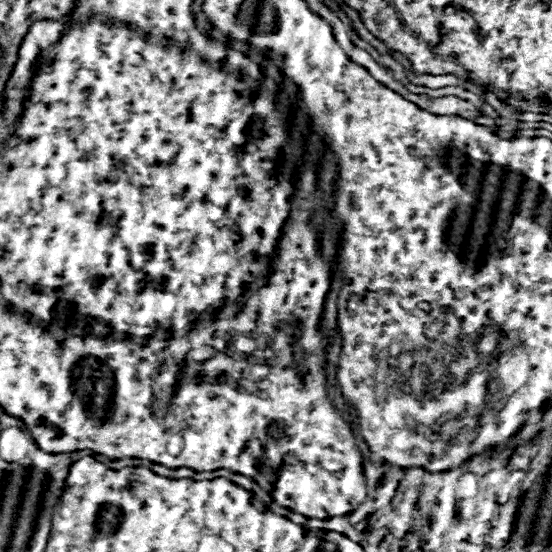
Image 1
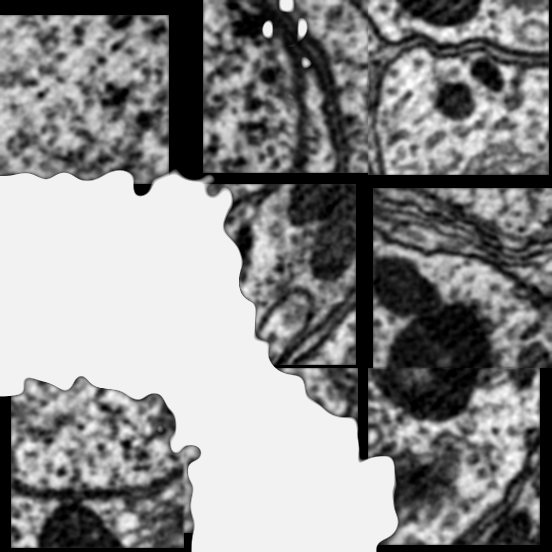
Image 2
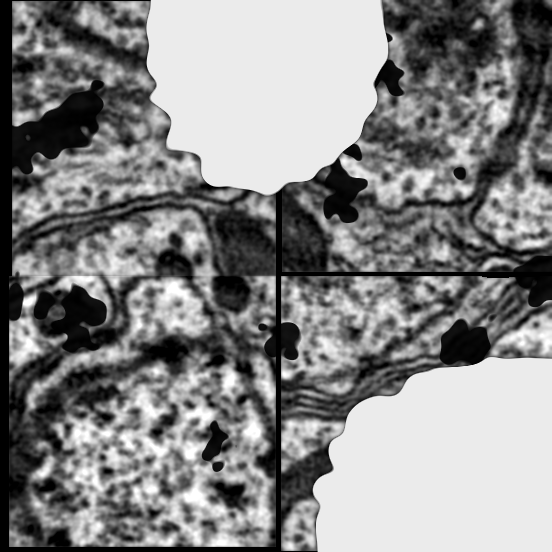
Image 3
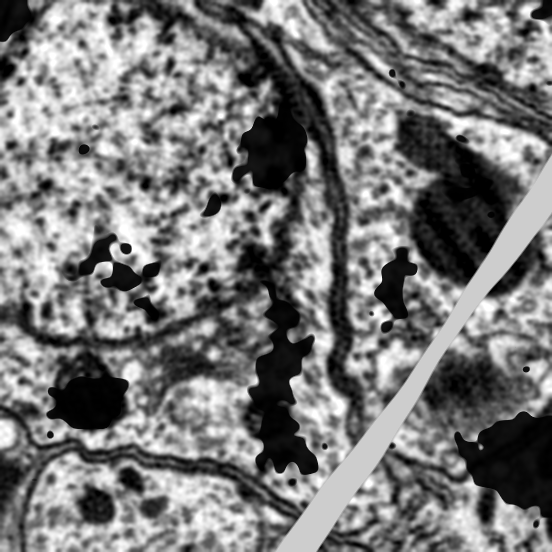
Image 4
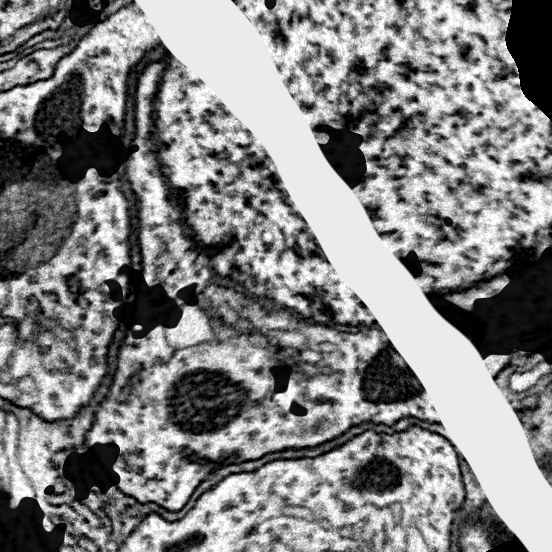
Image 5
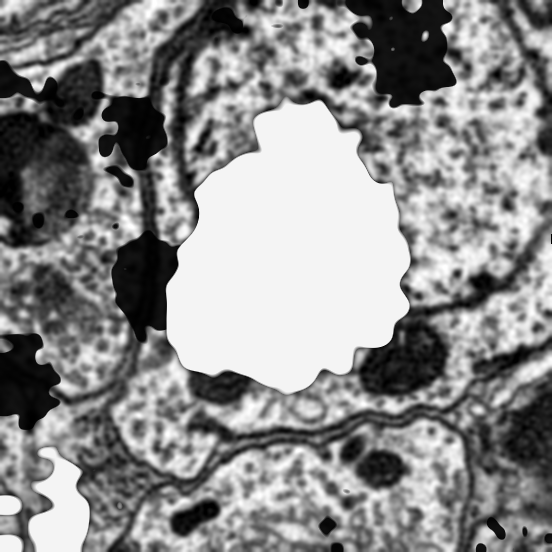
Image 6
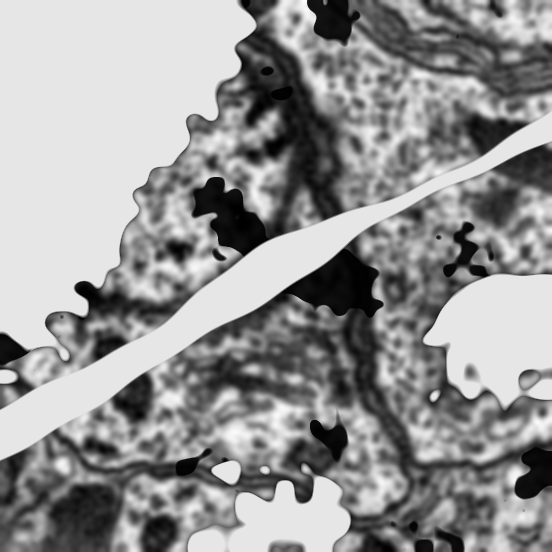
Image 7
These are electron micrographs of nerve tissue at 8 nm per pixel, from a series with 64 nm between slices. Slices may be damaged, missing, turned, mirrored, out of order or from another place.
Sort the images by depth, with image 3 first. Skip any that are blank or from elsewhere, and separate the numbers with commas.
3, 7, 1, 4, 2, 6, 5

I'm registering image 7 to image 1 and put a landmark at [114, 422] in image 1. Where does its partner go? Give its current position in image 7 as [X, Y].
[158, 432]

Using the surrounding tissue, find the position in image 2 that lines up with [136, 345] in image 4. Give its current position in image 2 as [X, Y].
[126, 493]

